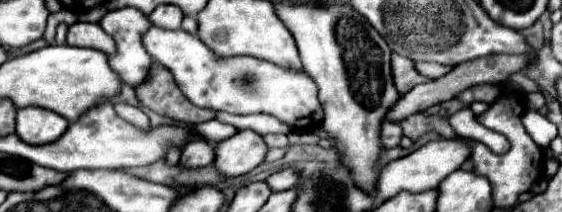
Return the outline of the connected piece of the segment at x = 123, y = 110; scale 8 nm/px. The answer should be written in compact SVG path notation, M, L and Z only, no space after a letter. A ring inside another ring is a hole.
M115 103L113 105L117 115L121 119L125 119L127 123L131 123L133 127L141 129L141 131L149 131L151 129L151 123L149 123L149 117L139 109L139 107L133 107L133 105L127 105L127 103Z

